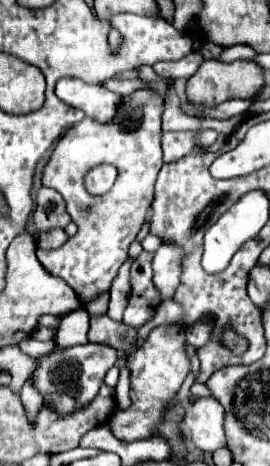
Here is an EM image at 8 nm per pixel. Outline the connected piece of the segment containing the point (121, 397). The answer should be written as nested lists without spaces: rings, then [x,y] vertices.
[[[121,369],[121,375],[119,375],[119,383],[115,387],[115,393],[117,393],[117,401],[119,401],[119,407],[125,409],[129,407],[129,369]]]

